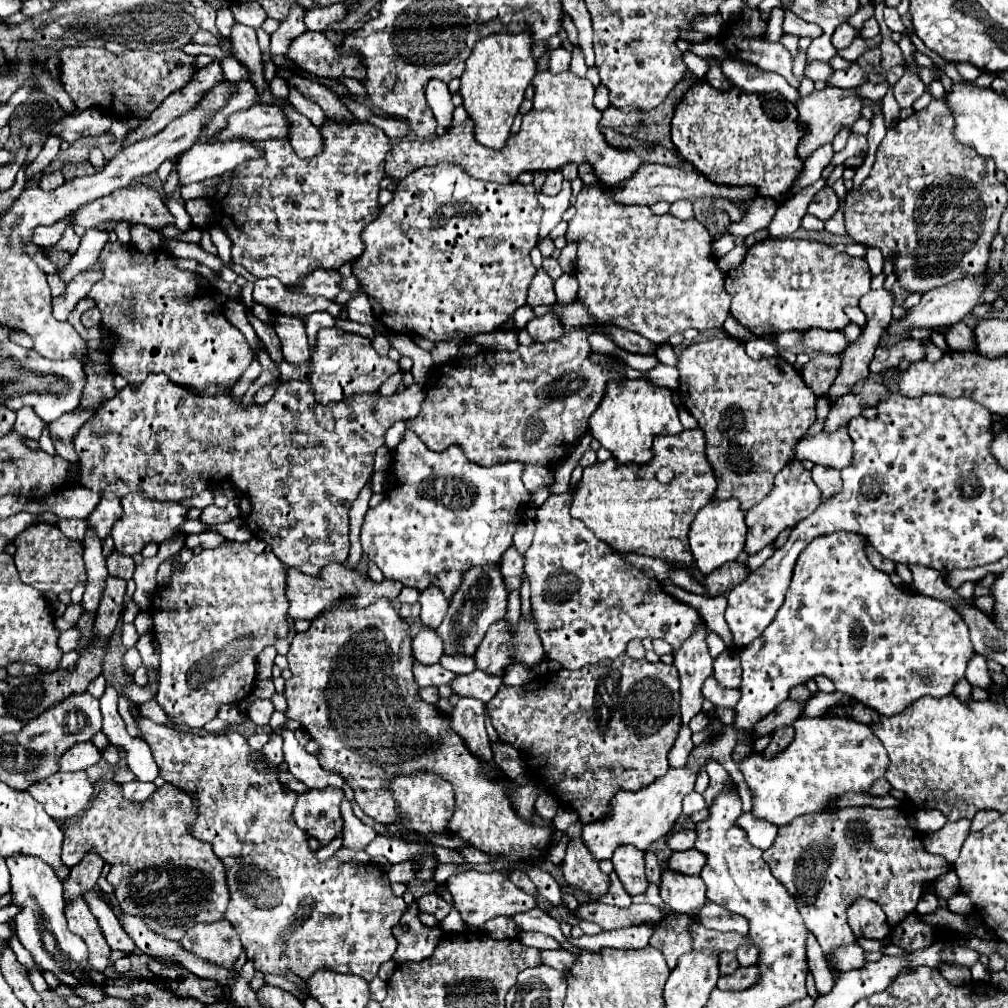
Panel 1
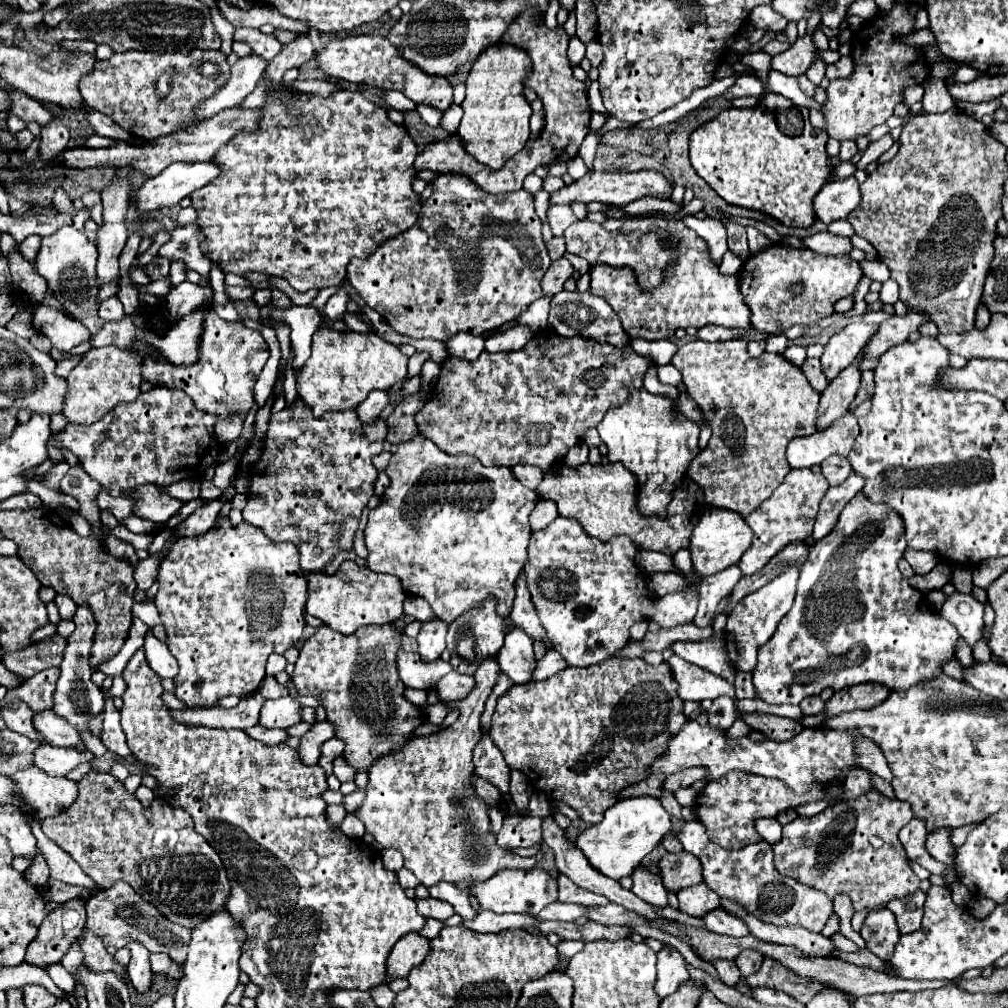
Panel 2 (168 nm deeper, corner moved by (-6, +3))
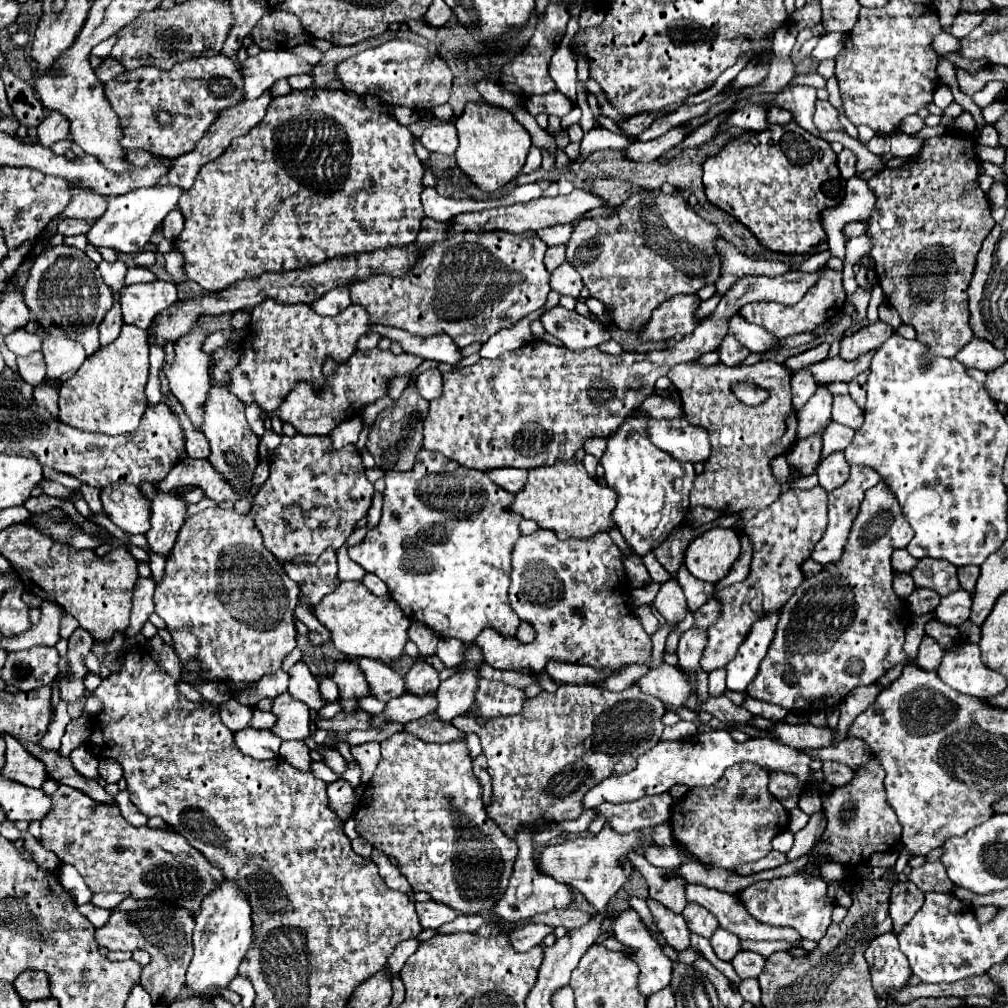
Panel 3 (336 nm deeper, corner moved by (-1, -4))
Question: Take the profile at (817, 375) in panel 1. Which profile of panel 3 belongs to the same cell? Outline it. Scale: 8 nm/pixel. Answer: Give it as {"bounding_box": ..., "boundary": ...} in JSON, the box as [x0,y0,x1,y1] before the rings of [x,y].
{"bounding_box":[791,368,815,410],"boundary":[[[801,368],[801,370],[793,372],[791,386],[793,386],[793,406],[795,406],[795,410],[801,410],[815,392],[815,380],[813,380],[813,376],[809,376],[807,368]]]}

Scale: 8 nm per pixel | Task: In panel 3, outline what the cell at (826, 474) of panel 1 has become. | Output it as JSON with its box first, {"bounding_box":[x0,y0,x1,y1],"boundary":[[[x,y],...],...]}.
{"bounding_box":[817,452,849,492],"boundary":[[[833,452],[833,456],[827,456],[819,466],[817,472],[819,476],[819,486],[825,488],[827,492],[839,488],[841,484],[845,484],[847,476],[849,476],[849,464],[843,456],[843,452]]]}

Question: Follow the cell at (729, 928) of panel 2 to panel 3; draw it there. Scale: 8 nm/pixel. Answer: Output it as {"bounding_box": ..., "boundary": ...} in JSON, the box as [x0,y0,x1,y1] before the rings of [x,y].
{"bounding_box":[711,928,741,962],"boundary":[[[717,928],[717,932],[711,936],[711,946],[721,960],[731,962],[733,956],[741,950],[741,940],[737,936],[733,936],[731,932]]]}

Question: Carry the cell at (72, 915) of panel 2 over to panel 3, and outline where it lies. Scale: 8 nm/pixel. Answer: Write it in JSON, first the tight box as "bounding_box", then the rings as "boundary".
{"bounding_box":[13,970,51,1004],"boundary":[[[25,970],[21,972],[21,976],[13,982],[17,994],[21,996],[21,1000],[27,1004],[31,1000],[39,1000],[39,998],[49,998],[51,996],[51,988],[49,988],[49,976],[45,976],[45,972],[37,972],[37,970]]]}

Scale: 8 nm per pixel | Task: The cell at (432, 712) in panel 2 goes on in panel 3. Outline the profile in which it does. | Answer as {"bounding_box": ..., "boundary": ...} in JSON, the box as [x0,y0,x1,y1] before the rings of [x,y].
{"bounding_box":[453,684,665,838],"boundary":[[[631,684],[623,692],[611,692],[601,686],[559,686],[557,692],[541,690],[535,698],[525,702],[523,712],[517,716],[497,716],[497,720],[487,720],[483,728],[467,716],[453,718],[453,726],[461,728],[465,734],[477,732],[481,738],[483,752],[487,756],[487,772],[493,778],[493,800],[487,806],[491,820],[513,838],[517,826],[535,828],[545,822],[577,820],[583,814],[583,796],[601,780],[609,776],[621,776],[635,768],[637,758],[649,752],[661,742],[663,734],[663,714],[665,704],[655,696],[643,694],[637,684]]]}

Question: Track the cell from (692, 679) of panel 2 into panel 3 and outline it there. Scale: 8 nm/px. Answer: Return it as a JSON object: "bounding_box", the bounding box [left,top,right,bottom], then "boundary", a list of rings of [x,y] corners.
{"bounding_box":[639,664,691,708],"boundary":[[[659,664],[657,668],[649,670],[641,680],[639,688],[673,708],[683,708],[685,700],[691,696],[691,682],[677,666]]]}

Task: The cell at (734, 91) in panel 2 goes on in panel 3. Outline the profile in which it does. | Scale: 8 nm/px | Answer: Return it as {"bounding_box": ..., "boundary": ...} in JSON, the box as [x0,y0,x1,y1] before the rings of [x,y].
{"bounding_box":[627,124,691,162],"boundary":[[[685,124],[671,128],[669,132],[665,132],[663,136],[649,140],[649,142],[639,142],[639,144],[631,144],[627,148],[627,156],[631,156],[637,162],[651,162],[657,160],[659,156],[663,156],[665,152],[673,150],[675,146],[679,146],[691,132],[687,130]]]}

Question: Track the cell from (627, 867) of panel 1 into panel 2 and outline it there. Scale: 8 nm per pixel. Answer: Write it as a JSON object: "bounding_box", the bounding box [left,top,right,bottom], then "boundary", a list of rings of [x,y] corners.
{"bounding_box":[632,867,668,909],"boundary":[[[638,867],[632,873],[632,879],[634,879],[632,891],[642,901],[646,901],[646,903],[650,903],[654,907],[660,907],[660,909],[668,905],[668,893],[666,893],[666,887],[662,885],[662,879],[658,875],[652,875],[648,869]]]}

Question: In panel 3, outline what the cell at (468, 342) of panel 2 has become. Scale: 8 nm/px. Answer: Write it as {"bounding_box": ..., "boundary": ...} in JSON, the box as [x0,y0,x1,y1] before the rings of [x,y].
{"bounding_box":[371,324,463,366],"boundary":[[[377,324],[371,330],[389,338],[391,342],[397,342],[407,354],[413,354],[413,356],[421,356],[421,358],[435,360],[435,362],[447,362],[451,366],[457,366],[463,360],[461,350],[457,348],[457,344],[453,344],[453,340],[449,340],[449,336],[421,338],[399,328],[377,326]]]}

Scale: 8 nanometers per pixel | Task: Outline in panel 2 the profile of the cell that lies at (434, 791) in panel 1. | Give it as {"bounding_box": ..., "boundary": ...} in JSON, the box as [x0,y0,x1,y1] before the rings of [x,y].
{"bounding_box":[356,657,540,891],"boundary":[[[490,657],[474,673],[476,685],[464,699],[458,701],[460,717],[448,729],[436,731],[430,737],[414,737],[414,741],[408,741],[400,749],[390,751],[368,769],[366,799],[356,809],[356,817],[366,825],[366,833],[370,833],[382,847],[398,849],[404,855],[404,867],[412,871],[426,887],[432,887],[438,881],[448,881],[466,891],[474,883],[486,881],[502,869],[530,869],[540,861],[540,855],[520,857],[514,855],[512,849],[498,847],[496,835],[492,835],[490,831],[488,805],[472,791],[472,779],[476,775],[472,751],[480,741],[480,717],[484,711],[484,703],[492,693],[496,677],[498,663],[494,657]]]}

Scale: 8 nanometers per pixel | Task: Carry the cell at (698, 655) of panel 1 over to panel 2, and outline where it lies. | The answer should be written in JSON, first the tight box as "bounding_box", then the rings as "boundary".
{"bounding_box":[696,565,742,627],"boundary":[[[738,565],[724,569],[722,573],[714,573],[714,577],[704,577],[700,581],[700,607],[696,613],[696,625],[708,627],[712,613],[718,609],[718,603],[730,595],[732,587],[740,581],[742,571]]]}

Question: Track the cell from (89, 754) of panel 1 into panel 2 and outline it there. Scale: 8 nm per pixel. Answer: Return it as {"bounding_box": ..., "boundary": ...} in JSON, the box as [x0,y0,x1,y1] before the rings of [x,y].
{"bounding_box":[34,745,94,777],"boundary":[[[40,745],[34,751],[34,767],[48,773],[50,777],[64,777],[80,763],[94,759],[94,753],[78,753],[76,749],[62,749],[52,745]]]}

